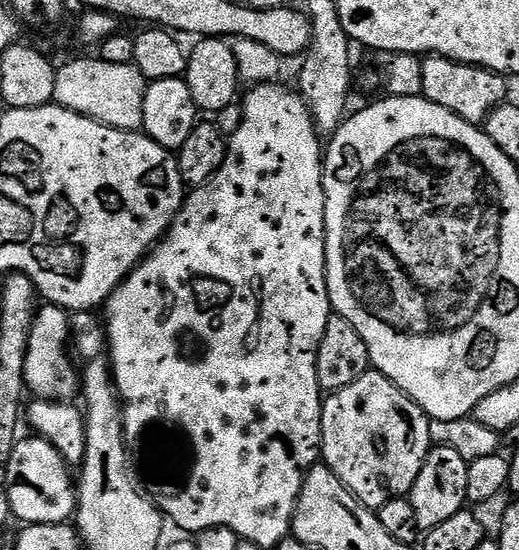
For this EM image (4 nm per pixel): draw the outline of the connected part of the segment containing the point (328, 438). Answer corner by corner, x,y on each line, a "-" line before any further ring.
372,368
361,380
355,380
345,388
334,391
326,399
323,411
323,448
322,453
331,458
339,458
333,462
333,469
356,495
364,496
370,490
380,486
392,498
410,495
415,481
420,481
427,456
433,449
431,442
432,419
428,418
422,406
418,406
393,380

